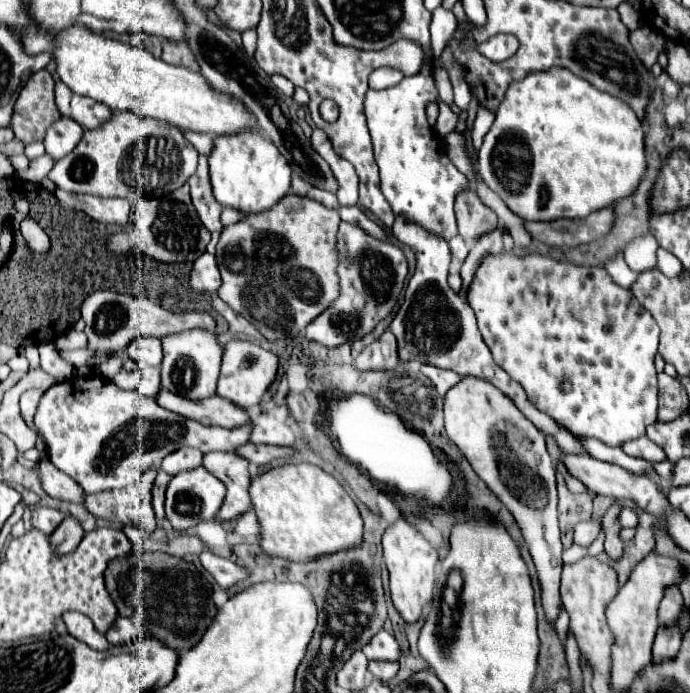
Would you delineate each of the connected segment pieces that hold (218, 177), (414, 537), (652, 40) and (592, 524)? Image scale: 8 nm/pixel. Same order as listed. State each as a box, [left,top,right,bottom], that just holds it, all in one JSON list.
[[210,130,290,216],[382,518,438,624],[630,26,666,68],[574,520,602,546]]

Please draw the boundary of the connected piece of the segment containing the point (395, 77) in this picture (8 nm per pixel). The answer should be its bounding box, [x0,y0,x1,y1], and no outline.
[368,66,404,90]

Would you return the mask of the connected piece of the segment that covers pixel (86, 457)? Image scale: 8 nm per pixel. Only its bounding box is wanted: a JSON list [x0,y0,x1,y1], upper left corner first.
[34,376,250,494]

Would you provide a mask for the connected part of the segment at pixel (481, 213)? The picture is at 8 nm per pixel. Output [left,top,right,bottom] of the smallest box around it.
[456,192,498,240]

